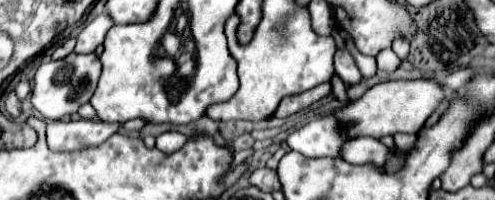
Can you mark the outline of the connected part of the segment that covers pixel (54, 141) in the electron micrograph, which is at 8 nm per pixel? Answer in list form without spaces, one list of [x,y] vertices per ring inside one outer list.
[[[59,120],[47,124],[47,146],[55,152],[75,152],[103,144],[119,124],[105,124],[101,120]]]

